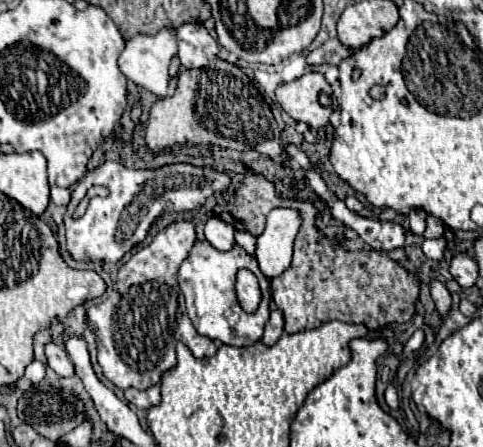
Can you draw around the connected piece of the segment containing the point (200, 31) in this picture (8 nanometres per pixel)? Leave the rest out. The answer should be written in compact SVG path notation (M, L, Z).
M184 24L176 32L178 58L184 68L204 68L218 54L218 42L202 24Z

